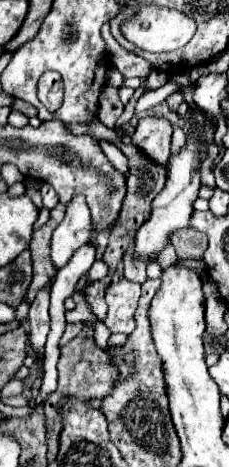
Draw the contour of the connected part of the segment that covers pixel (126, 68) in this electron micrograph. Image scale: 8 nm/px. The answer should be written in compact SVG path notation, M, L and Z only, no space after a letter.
M104 24L104 26L102 26L102 38L106 40L108 56L110 56L112 64L120 70L120 74L122 74L124 78L134 78L134 76L146 78L146 76L150 74L150 70L152 70L150 62L144 60L144 58L140 58L140 56L136 56L136 54L132 54L132 52L126 52L126 50L112 38L112 34L110 34L110 24Z

